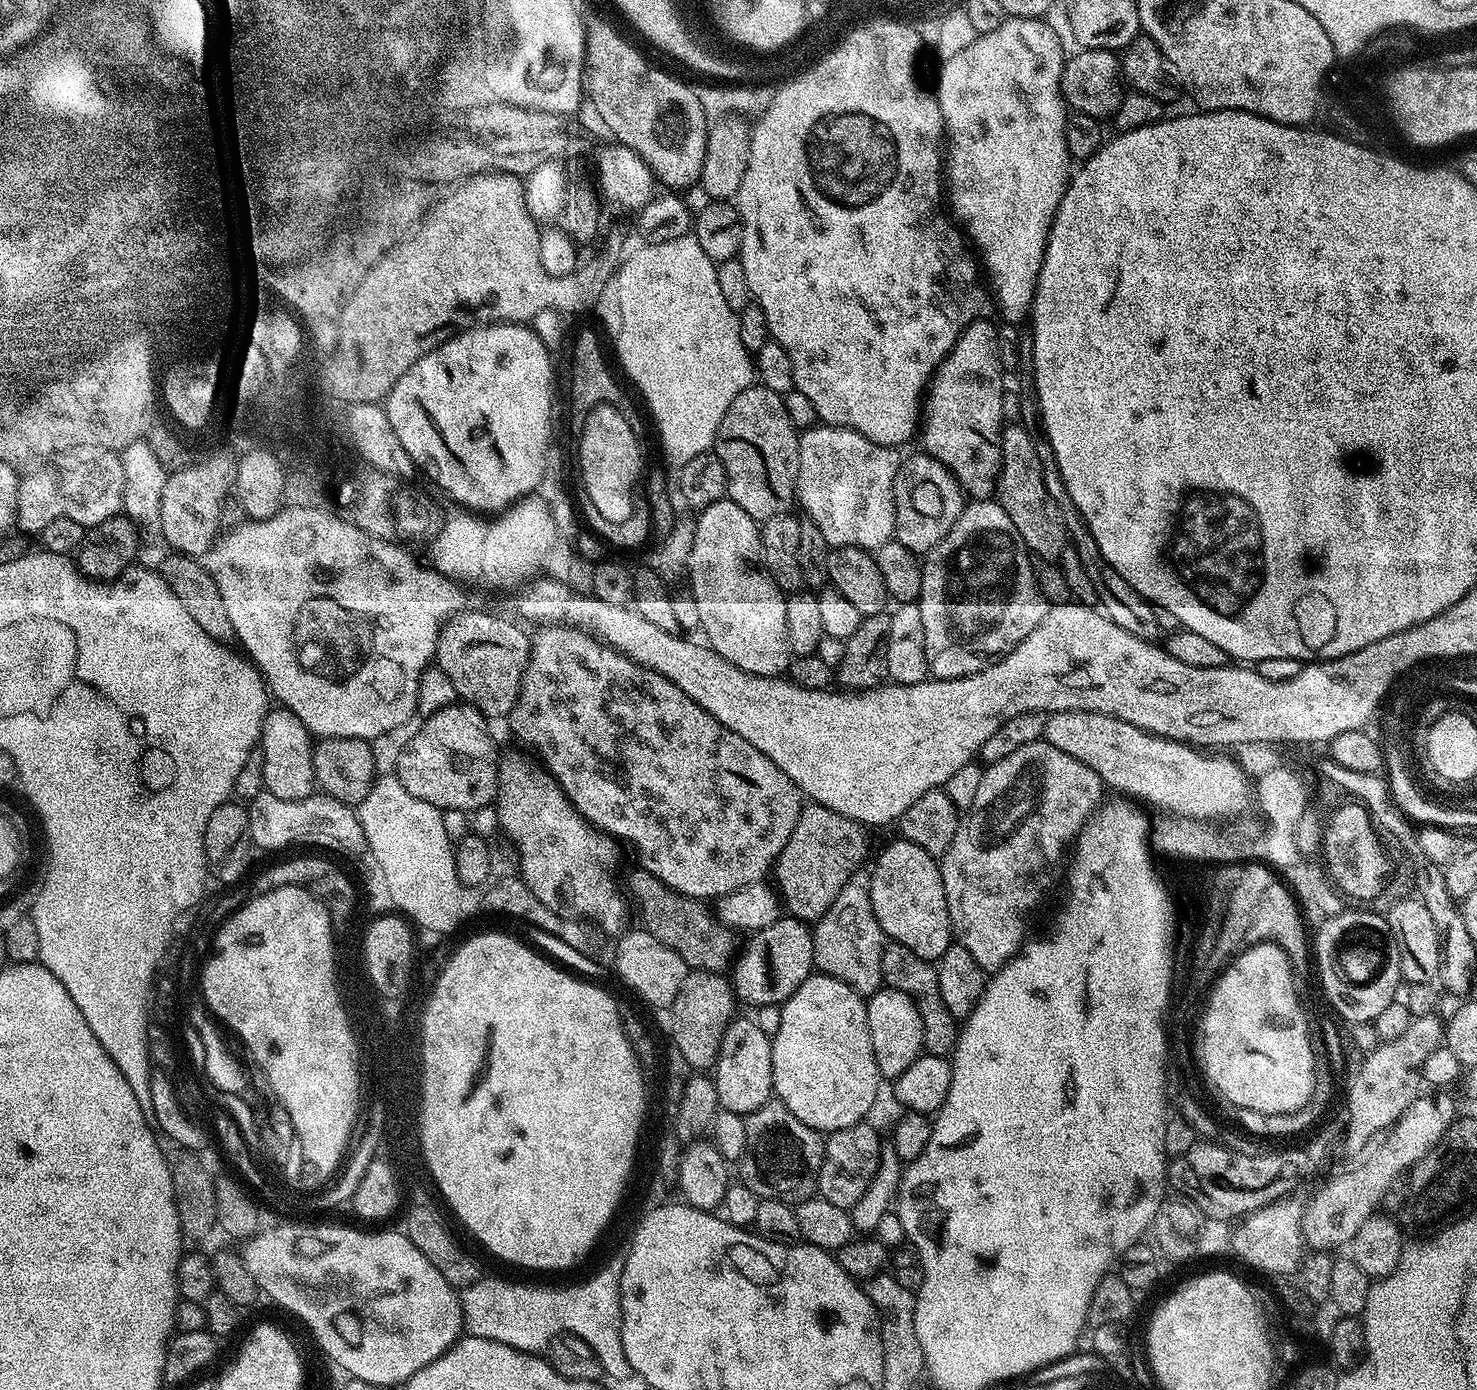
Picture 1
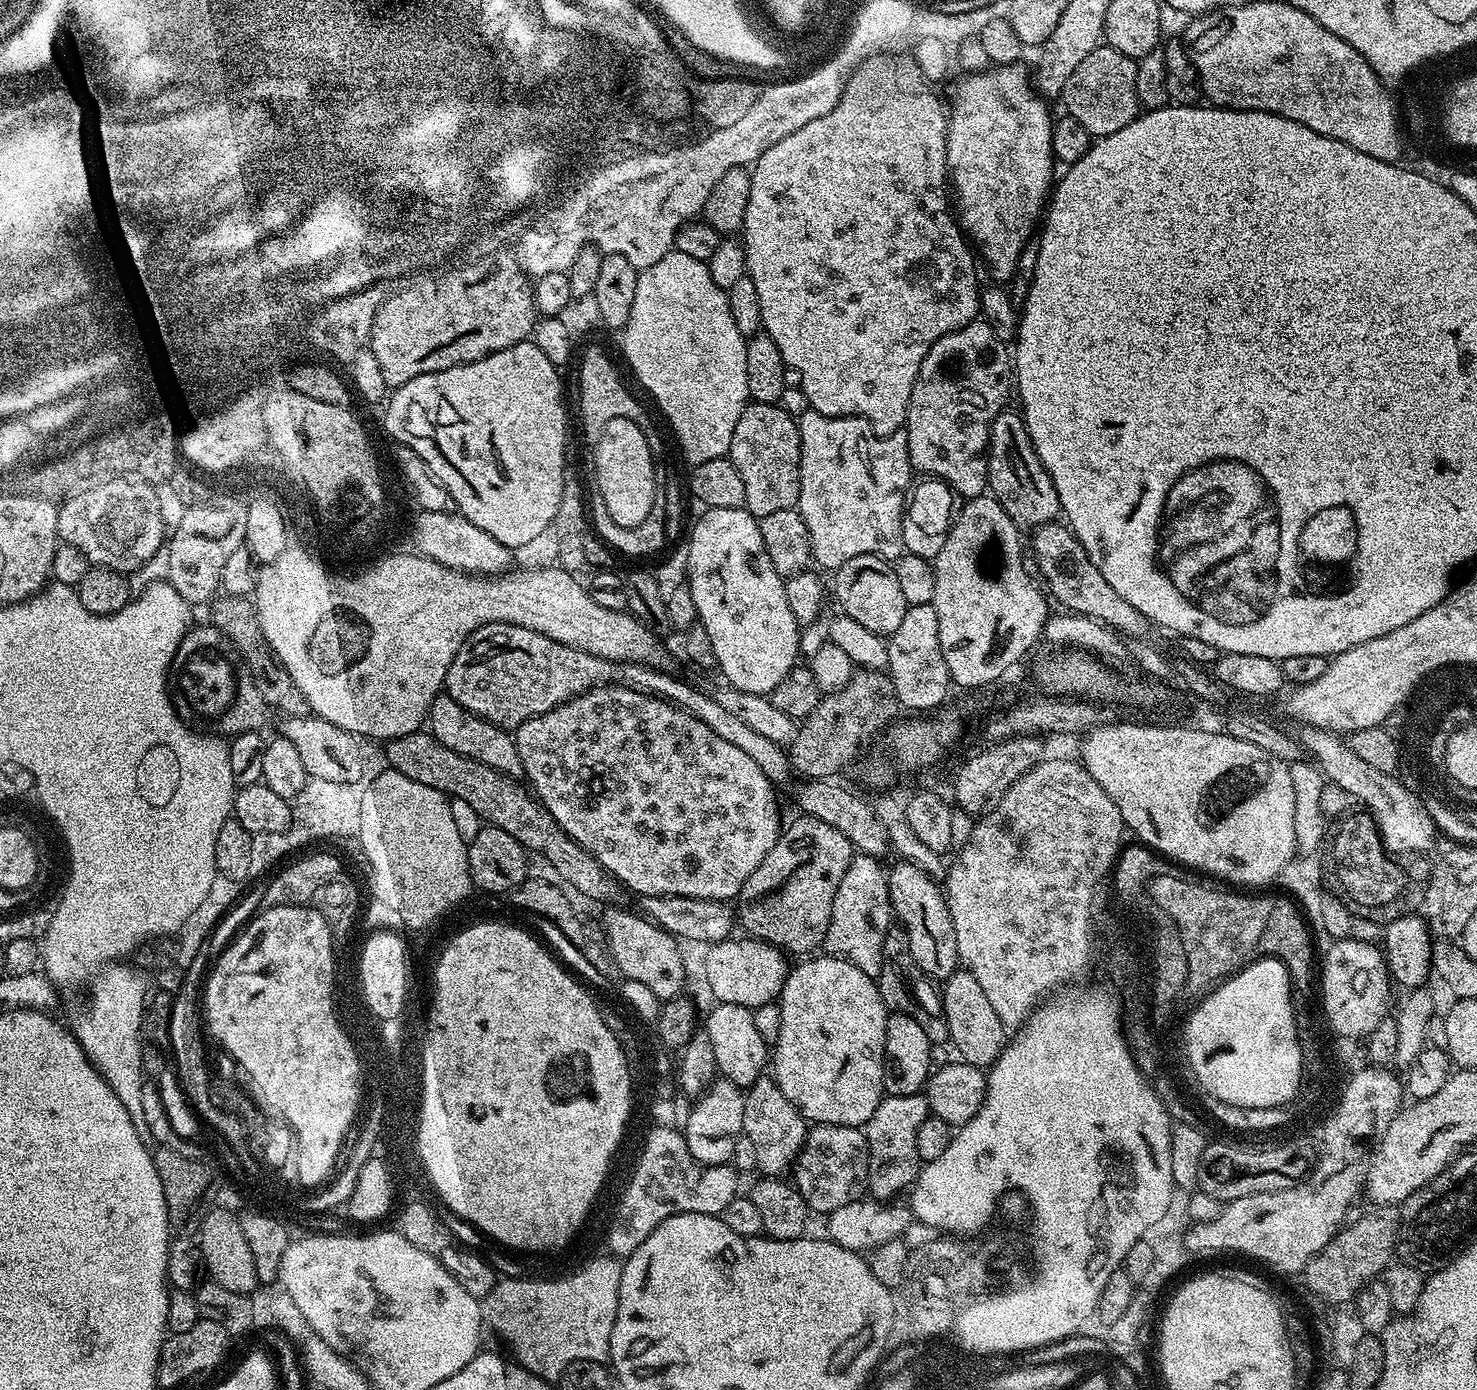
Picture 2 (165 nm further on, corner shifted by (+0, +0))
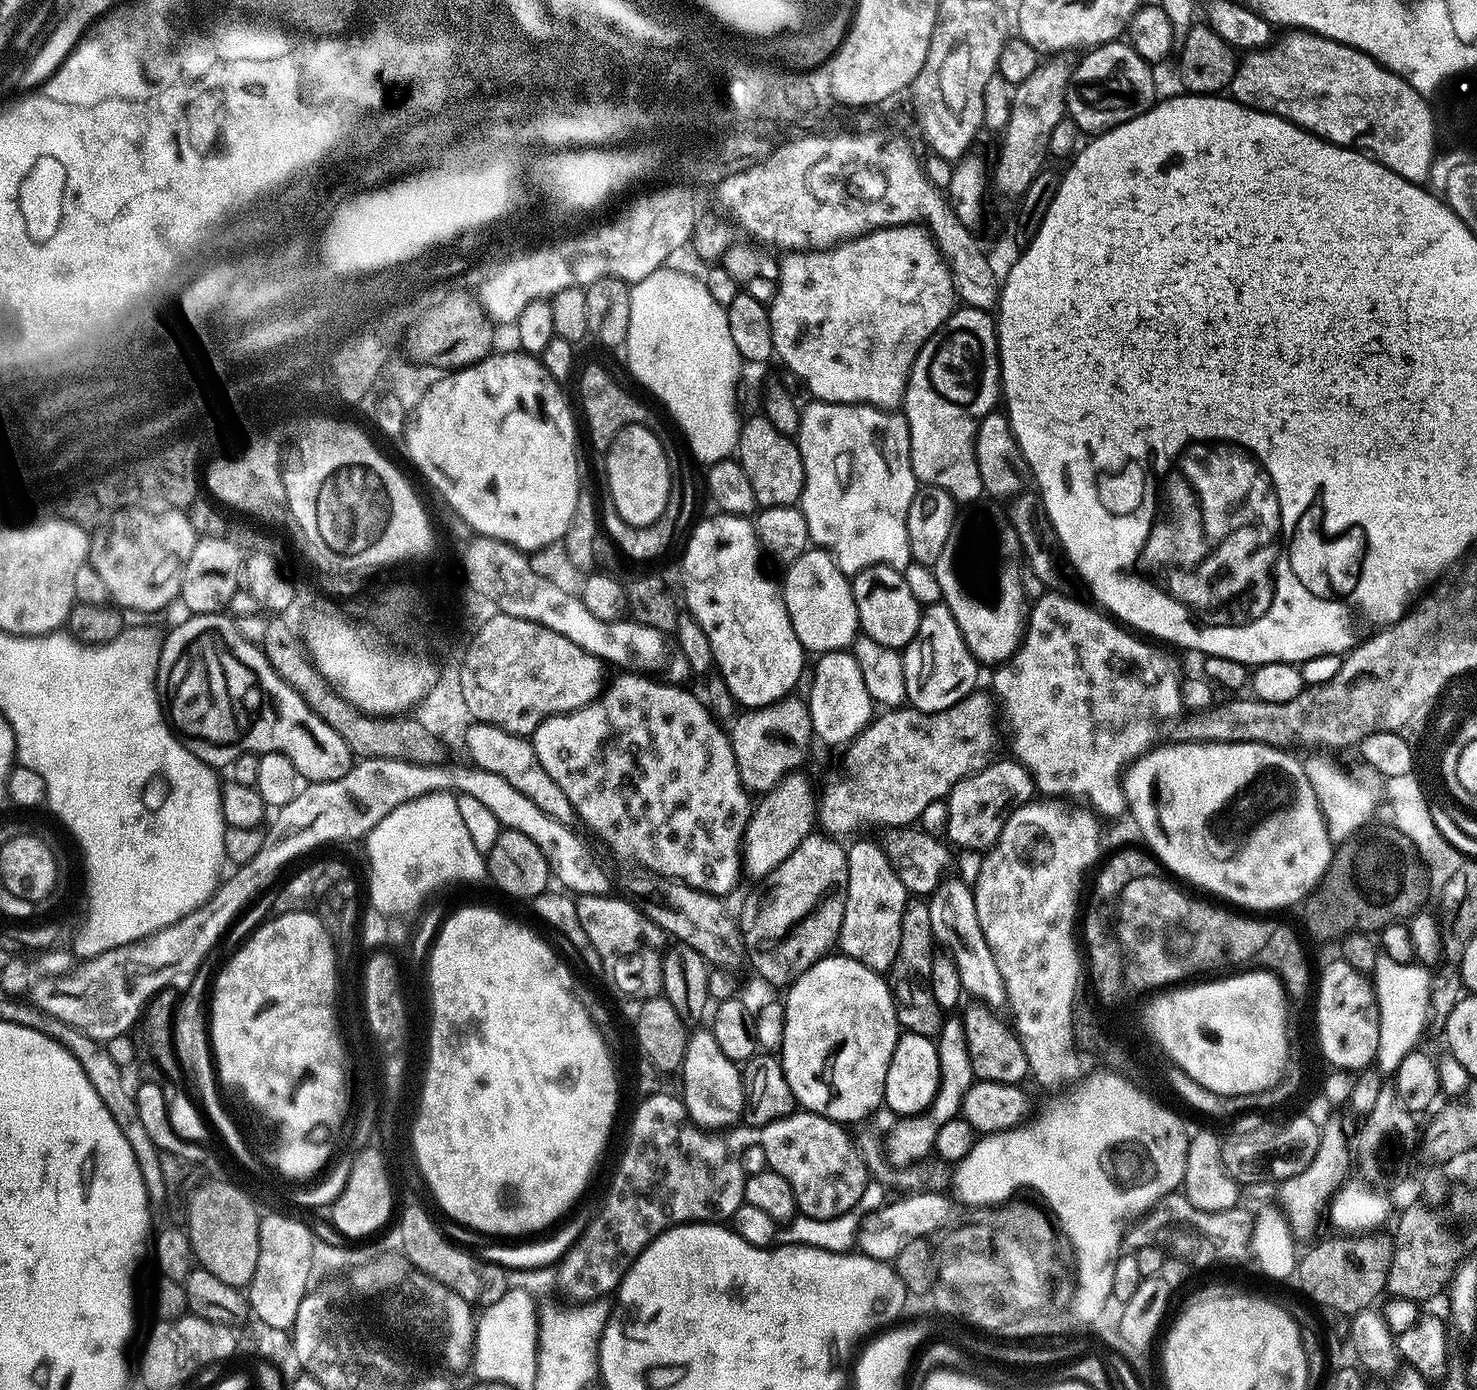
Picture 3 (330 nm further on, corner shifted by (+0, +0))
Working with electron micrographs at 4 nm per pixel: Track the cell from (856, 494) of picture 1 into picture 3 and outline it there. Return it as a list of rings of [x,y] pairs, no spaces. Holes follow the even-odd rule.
[[[818,399],[811,403],[803,405],[798,433],[804,463],[804,489],[798,506],[806,518],[811,543],[829,552],[849,578],[875,564],[907,568],[913,558],[906,534],[906,514],[910,514],[910,502],[914,502],[918,487],[910,458],[907,418],[899,411],[872,408],[869,404],[831,404]]]

